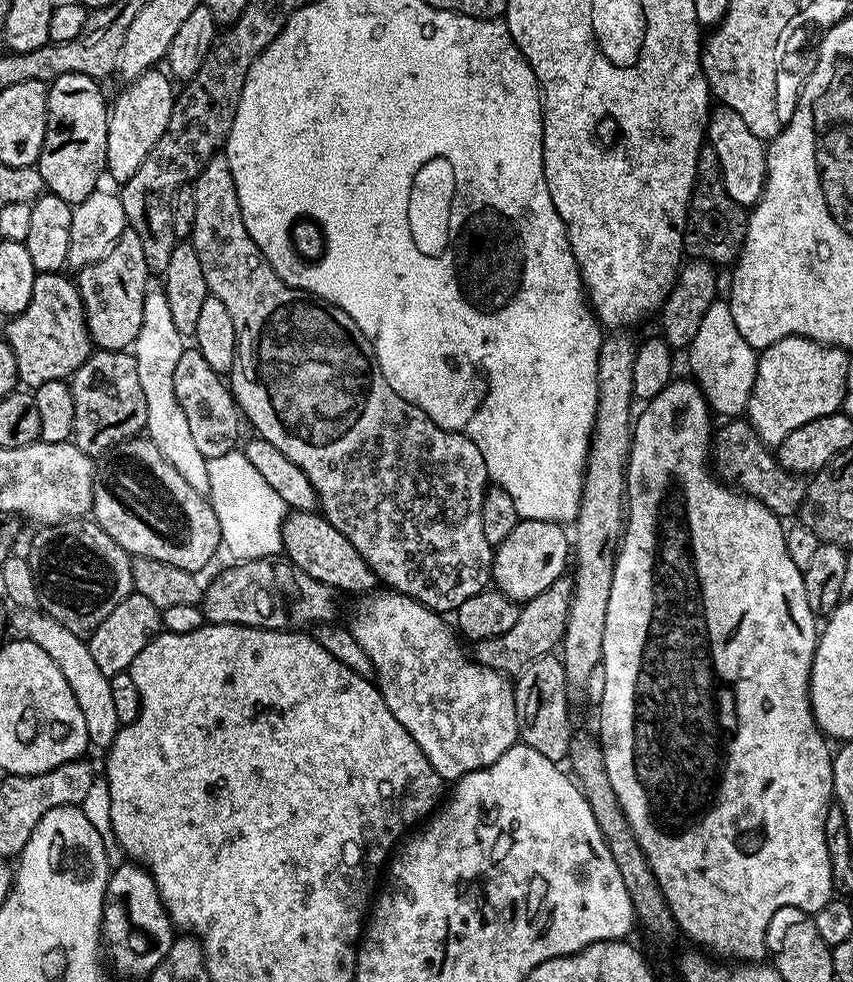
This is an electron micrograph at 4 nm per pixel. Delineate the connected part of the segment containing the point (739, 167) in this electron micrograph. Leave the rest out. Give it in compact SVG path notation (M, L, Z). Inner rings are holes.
M723 106L713 107L709 111L706 140L714 146L714 154L718 154L726 194L730 194L730 198L734 198L734 202L738 202L741 208L751 209L759 202L768 177L765 141L759 140L750 131L750 126L746 126L738 110L730 110Z

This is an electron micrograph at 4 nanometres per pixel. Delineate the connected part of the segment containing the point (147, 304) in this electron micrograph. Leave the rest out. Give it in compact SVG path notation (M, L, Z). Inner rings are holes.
M150 284L143 300L142 327L132 347L132 353L138 366L138 380L142 394L146 399L147 437L154 442L162 456L174 467L178 474L199 493L205 496L209 492L208 461L195 445L190 425L174 391L174 373L178 361L186 347L185 337L175 329L171 317L169 302L161 285Z

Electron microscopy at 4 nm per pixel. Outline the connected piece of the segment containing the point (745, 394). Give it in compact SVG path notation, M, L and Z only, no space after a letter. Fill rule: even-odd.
M717 302L706 310L706 318L702 318L702 326L698 326L698 334L694 334L694 342L688 345L686 355L692 367L691 375L700 385L709 409L717 417L724 416L720 418L743 417L754 386L758 352L748 345L742 334L738 334L738 326L734 326L727 303Z

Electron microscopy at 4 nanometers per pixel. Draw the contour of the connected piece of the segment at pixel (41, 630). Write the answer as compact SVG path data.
M39 607L21 608L13 611L12 628L17 637L34 642L34 646L42 646L50 658L54 658L54 666L62 670L62 678L70 686L74 698L78 702L78 710L82 710L82 718L86 718L86 734L88 743L93 749L107 750L121 730L118 710L114 710L114 694L110 690L110 678L98 670L93 655L88 649L88 641L83 636L74 634L55 620L49 612Z

